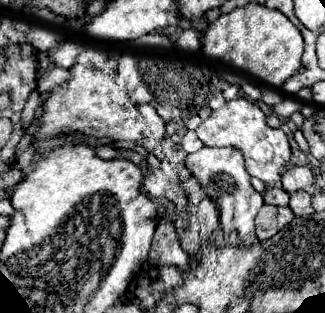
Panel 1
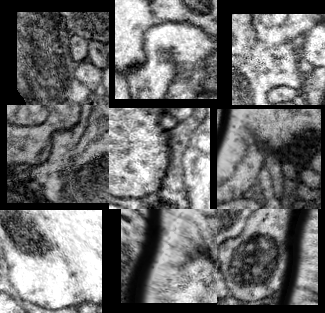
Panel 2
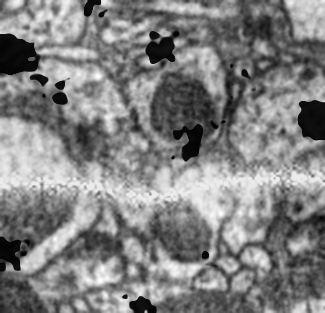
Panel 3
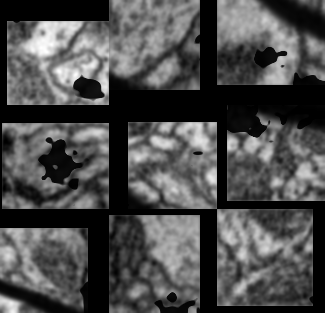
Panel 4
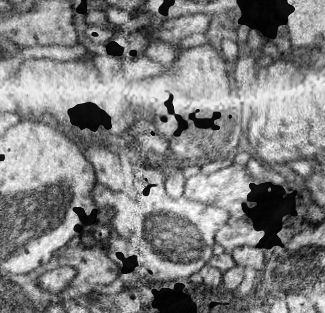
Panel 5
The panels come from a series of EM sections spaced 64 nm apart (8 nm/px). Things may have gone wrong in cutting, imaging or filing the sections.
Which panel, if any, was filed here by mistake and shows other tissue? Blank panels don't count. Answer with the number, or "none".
none

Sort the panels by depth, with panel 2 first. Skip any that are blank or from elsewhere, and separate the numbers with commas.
2, 4, 5, 3, 1

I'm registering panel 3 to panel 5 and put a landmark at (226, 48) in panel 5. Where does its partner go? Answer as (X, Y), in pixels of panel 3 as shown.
(223, 52)

